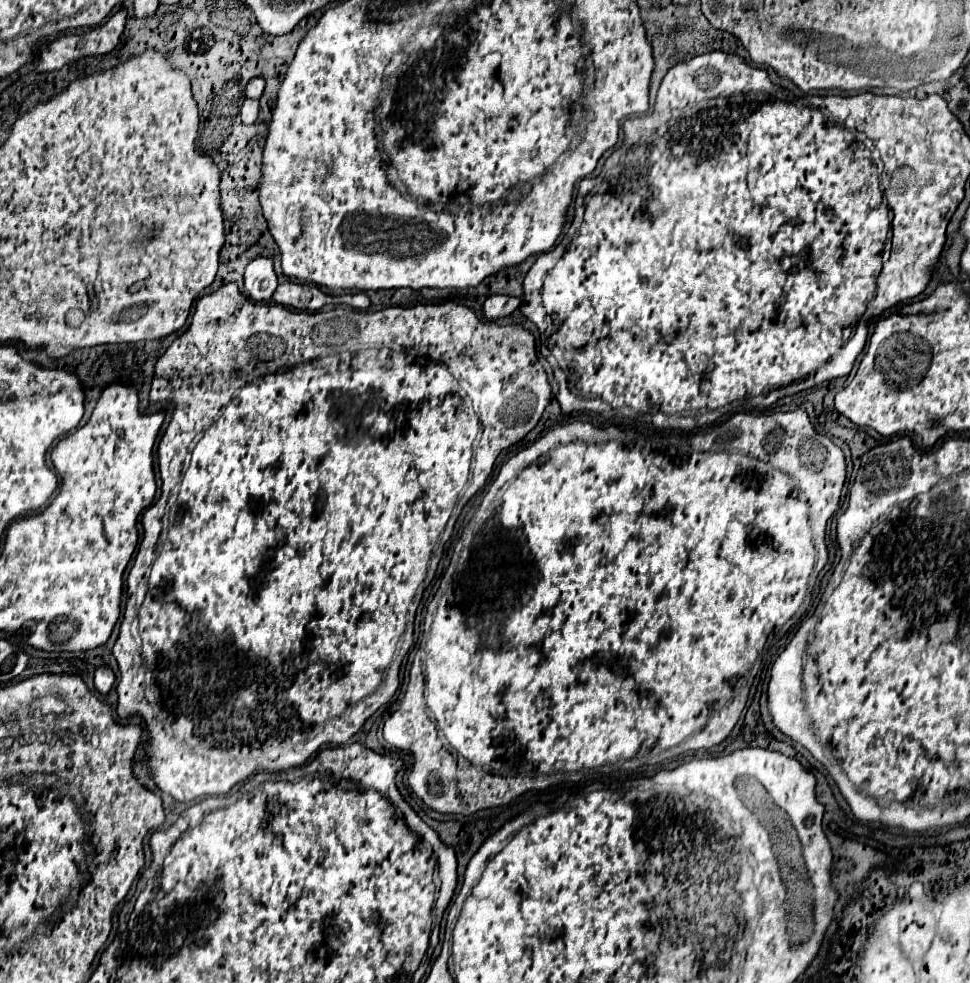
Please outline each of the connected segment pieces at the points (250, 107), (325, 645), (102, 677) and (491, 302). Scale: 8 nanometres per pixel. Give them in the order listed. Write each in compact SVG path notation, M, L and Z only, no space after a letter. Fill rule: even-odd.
M245 100L241 106L243 124L253 124L257 120L257 112L259 112L259 102L257 100Z
M225 284L225 286L221 286L217 292L205 294L205 296L197 302L197 308L195 308L191 326L167 348L167 352L165 352L165 354L157 360L157 364L155 364L155 376L153 376L153 382L151 382L149 402L151 402L151 404L155 404L155 402L175 404L171 422L169 422L169 426L167 426L167 430L165 430L165 434L163 434L163 438L161 438L161 442L159 442L159 448L157 448L157 458L159 458L159 470L161 470L163 490L161 490L161 498L159 498L159 500L145 512L145 516L143 516L145 536L143 536L143 542L139 544L133 568L131 568L131 572L129 572L127 579L129 591L126 600L127 610L125 609L125 618L123 618L123 622L121 622L123 628L121 628L121 632L119 632L119 640L117 640L115 646L113 646L113 650L115 650L113 656L117 658L117 664L119 664L119 670L121 670L121 680L119 680L119 684L117 684L117 714L119 714L119 718L127 718L127 716L131 716L131 714L141 714L141 716L143 716L143 720L145 720L145 724L147 724L147 730L149 730L149 736L151 736L151 740L153 740L153 742L151 742L153 746L149 748L149 766L151 766L155 784L157 784L163 792L171 794L177 802L191 802L191 800L201 798L201 796L223 796L223 794L227 794L237 782L245 780L247 776L255 774L257 770L275 772L275 770L287 770L287 768L293 768L293 766L301 766L301 764L307 762L323 744L345 744L355 732L359 732L359 728L365 724L365 720L367 720L379 706L383 706L385 702L389 702L391 696L394 696L400 686L400 667L406 653L410 650L411 645L413 646L414 621L418 605L424 591L435 577L438 564L444 555L445 544L452 537L454 525L465 504L467 504L467 500L485 484L485 480L489 478L489 474L491 474L491 470L493 470L493 464L495 464L497 456L501 454L501 450L505 450L505 448L513 446L515 442L523 440L523 438L537 426L537 422L541 420L541 414L543 414L545 406L549 404L549 400L551 400L551 388L549 388L545 370L541 368L541 364L537 362L537 356L535 356L534 335L525 328L519 328L519 326L499 326L494 322L481 322L471 308L459 305L453 301L447 301L441 304L416 305L408 308L390 306L373 313L355 312L353 308L347 308L347 306L339 306L339 308L329 310L329 312L295 312L294 310L287 310L287 308L283 308L283 306L257 304L257 302L245 298L245 296L239 292L237 284ZM273 336L281 337L283 344L281 344L281 346L279 346L279 344L273 344ZM353 338L357 338L358 340L358 351L351 354L351 352L347 350L347 352L341 352L341 354L335 354L335 356L325 356L325 348L327 348L327 354L329 354L329 348L331 348L331 352L333 352L335 346L341 346L341 344L343 344L343 346L347 344L347 348L353 346L353 342L355 342ZM303 340L307 340L307 344L311 344L311 348L315 348L315 358L317 358L319 354L325 356L325 358L319 358L317 364L315 364L313 360L311 360L311 362L303 362L305 358L299 358L299 356L303 356L303 352L301 352L301 354L299 354L299 352L293 352L293 348L301 348ZM221 406L225 406L225 408L223 408L223 414L213 422L213 418L217 416L217 412L221 410ZM201 430L205 430L205 434L203 434L203 438L197 442L197 446L195 446L193 452L191 452L191 464L189 464L189 468L187 468L187 472L185 472L185 476L183 476L181 488L179 488L175 522L171 524L165 540L161 540L161 550L159 550L159 554L157 555L156 551L160 543L161 534L161 516L163 516L165 504L167 504L167 500L169 500L169 494L171 494L173 486L179 482L179 476L182 475L182 466L189 453L189 444L191 444L191 440L193 440ZM137 596L145 597L141 608L139 608L139 612L136 605ZM137 614L139 636L141 638L140 655L139 644L135 642L135 638L133 638L133 634L131 634L131 622L137 618Z
M97 666L95 670L95 688L101 692L101 694L107 694L111 690L115 682L115 674L109 666Z
M489 296L483 304L483 314L487 320L497 320L509 316L521 304L519 298L513 296Z

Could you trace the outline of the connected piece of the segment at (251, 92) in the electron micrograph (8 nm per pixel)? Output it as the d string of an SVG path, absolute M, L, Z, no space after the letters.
M261 76L251 78L249 84L247 84L247 88L245 88L245 96L247 96L247 98L261 98L263 88L265 88L265 80L263 80Z

